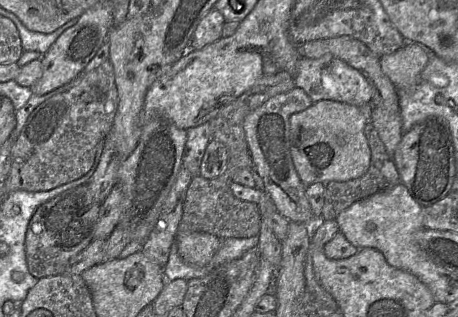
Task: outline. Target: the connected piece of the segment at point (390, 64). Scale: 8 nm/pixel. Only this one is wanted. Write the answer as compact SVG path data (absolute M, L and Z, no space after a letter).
M406 44L398 51L380 58L381 69L400 92L409 92L418 85L428 63L428 54L420 44Z

